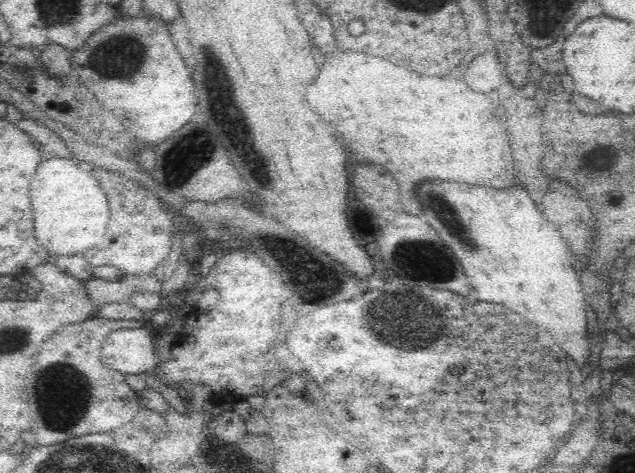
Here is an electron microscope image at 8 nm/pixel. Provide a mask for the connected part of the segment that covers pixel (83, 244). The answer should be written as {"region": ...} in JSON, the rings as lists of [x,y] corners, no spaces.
{"region":[[[77,158],[41,161],[31,181],[31,201],[37,241],[51,253],[77,255],[103,241],[109,225],[107,194],[93,179],[92,171],[81,167]]]}

